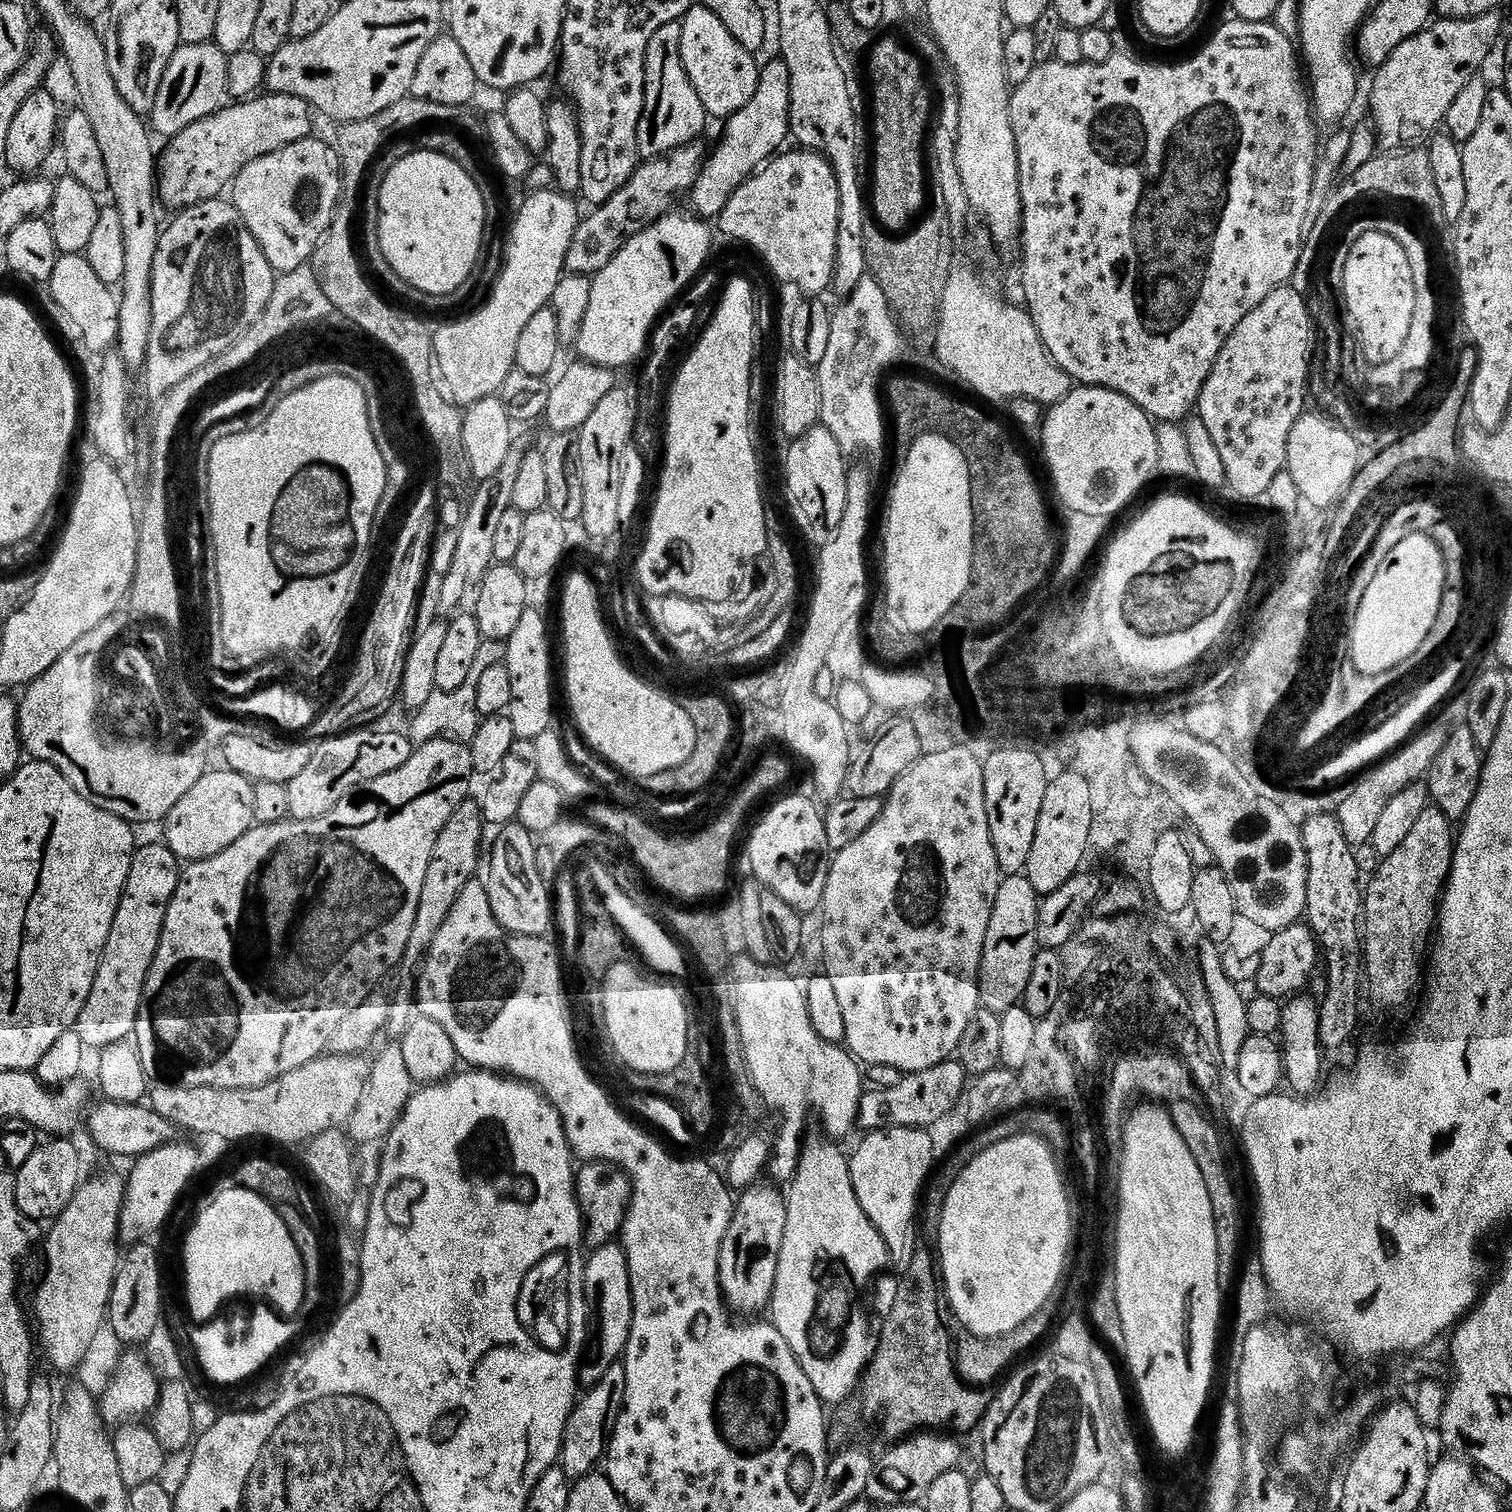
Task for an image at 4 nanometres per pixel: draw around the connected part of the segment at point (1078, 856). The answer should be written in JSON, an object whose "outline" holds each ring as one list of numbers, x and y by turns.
{"outline":[[1074,772,1049,779,1046,799,1042,801,1042,814,1038,814,1034,846,1024,867,1030,886,1034,886,1041,898,1054,894,1054,890,1062,890,1062,886,1066,886,1066,882,1085,867,1090,822,1090,783]]}

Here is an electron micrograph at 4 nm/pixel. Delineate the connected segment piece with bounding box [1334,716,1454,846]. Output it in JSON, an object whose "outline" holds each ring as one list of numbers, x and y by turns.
{"outline":[[1448,716,1435,720,1433,719,1423,731,1413,735,1407,743,1397,748,1387,758,1379,761,1378,766,1373,767,1367,774,1361,775,1357,779,1361,780,1345,794,1340,809,1335,809,1334,815,1339,820,1346,838,1353,846,1367,845,1374,834,1374,826,1378,826,1378,817,1382,815,1382,810,1386,810,1386,805,1397,794,1402,794,1402,790,1406,790,1406,786,1427,777,1434,758,1438,758,1442,746,1446,746,1454,727,1454,721]]}

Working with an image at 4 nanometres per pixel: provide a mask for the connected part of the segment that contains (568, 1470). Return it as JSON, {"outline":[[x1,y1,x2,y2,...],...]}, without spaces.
{"outline":[[617,1362,602,1374,602,1378,593,1388,587,1389,577,1399,570,1418,566,1422,564,1443,560,1449,558,1467,568,1475,569,1481,575,1482,581,1476,591,1476,596,1468,605,1463,608,1455,608,1443,612,1440,612,1431,624,1409,626,1398,626,1370,623,1363]]}

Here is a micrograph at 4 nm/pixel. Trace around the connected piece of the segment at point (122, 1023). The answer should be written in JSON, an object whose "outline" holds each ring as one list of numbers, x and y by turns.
{"outline":[[141,843,137,847,134,858,130,862,130,878,126,878,124,893,118,906,118,914,114,914,114,926,110,926,110,938,106,942,104,957,100,960,98,974,94,978,94,986,90,990,90,998,86,998,86,1006,82,1006,82,1014,78,1014,75,1031,82,1038,85,1049,103,1050,118,1042,129,1039,135,1033,136,1019,142,1006,142,994,146,986,146,978,150,974,150,966,158,954,158,942,162,938,162,926,166,922,166,910,174,898,174,890,178,890,182,861,168,849,167,844]]}

